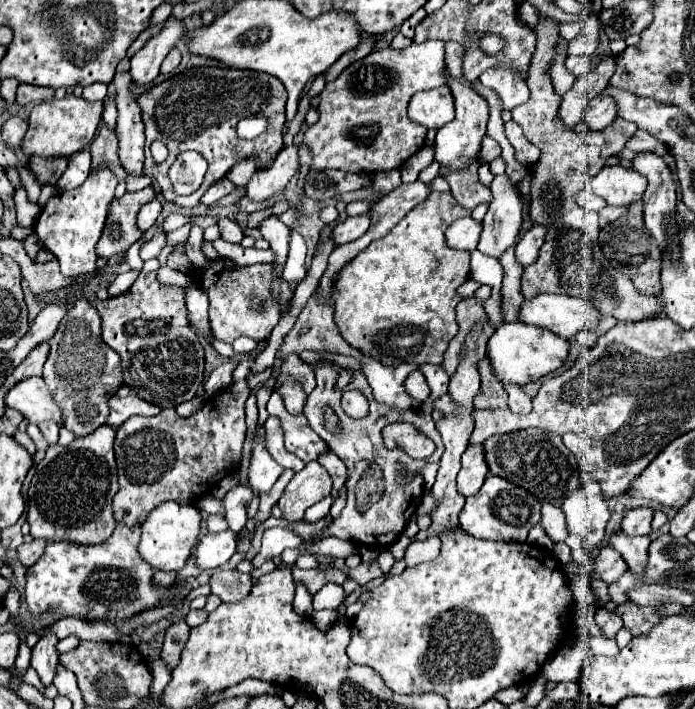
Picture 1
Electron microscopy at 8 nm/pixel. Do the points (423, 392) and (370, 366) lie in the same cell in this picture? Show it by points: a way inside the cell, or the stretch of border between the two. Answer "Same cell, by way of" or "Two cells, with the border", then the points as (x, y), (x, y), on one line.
Two cells, with the border (420, 370), (413, 371), (404, 382), (407, 393), (413, 399), (420, 401), (420, 404)

